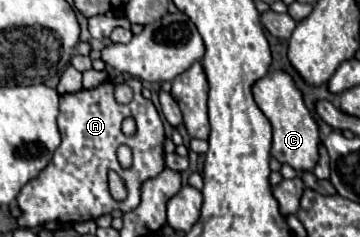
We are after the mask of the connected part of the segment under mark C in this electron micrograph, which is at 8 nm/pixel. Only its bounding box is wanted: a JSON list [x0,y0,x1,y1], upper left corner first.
[252,71,320,171]

